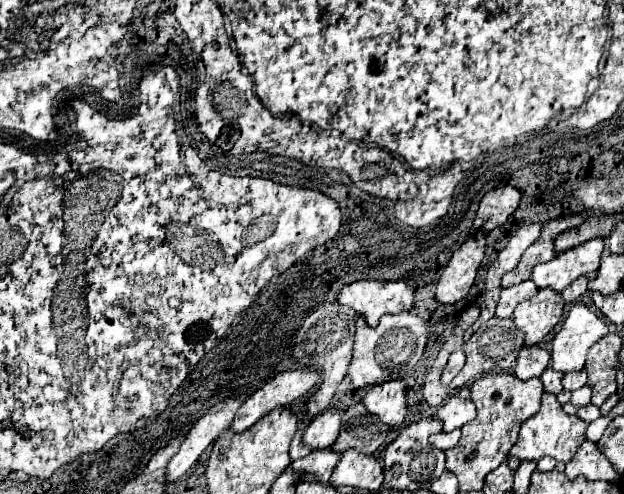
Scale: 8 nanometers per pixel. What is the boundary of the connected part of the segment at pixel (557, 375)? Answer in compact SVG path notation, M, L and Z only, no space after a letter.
M546 367L544 373L542 373L542 383L544 383L544 389L548 393L560 393L564 387L562 387L562 373L560 371L554 371L552 367Z

